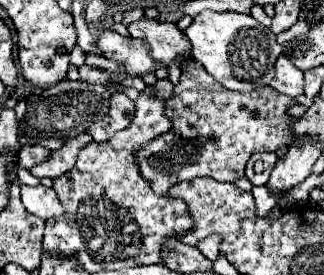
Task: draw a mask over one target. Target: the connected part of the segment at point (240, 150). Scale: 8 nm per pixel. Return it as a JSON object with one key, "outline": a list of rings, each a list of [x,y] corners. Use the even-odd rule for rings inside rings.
{"outline":[[[187,63],[181,75],[181,83],[175,85],[175,97],[167,101],[167,115],[173,119],[171,133],[157,137],[141,151],[139,165],[141,175],[151,183],[157,193],[165,193],[179,181],[191,181],[195,177],[211,177],[223,183],[235,183],[245,175],[245,165],[253,153],[271,151],[281,147],[301,147],[301,141],[293,137],[291,123],[299,117],[291,117],[287,111],[297,105],[293,97],[287,97],[273,87],[261,87],[251,93],[237,93],[221,87],[199,63]]]}

